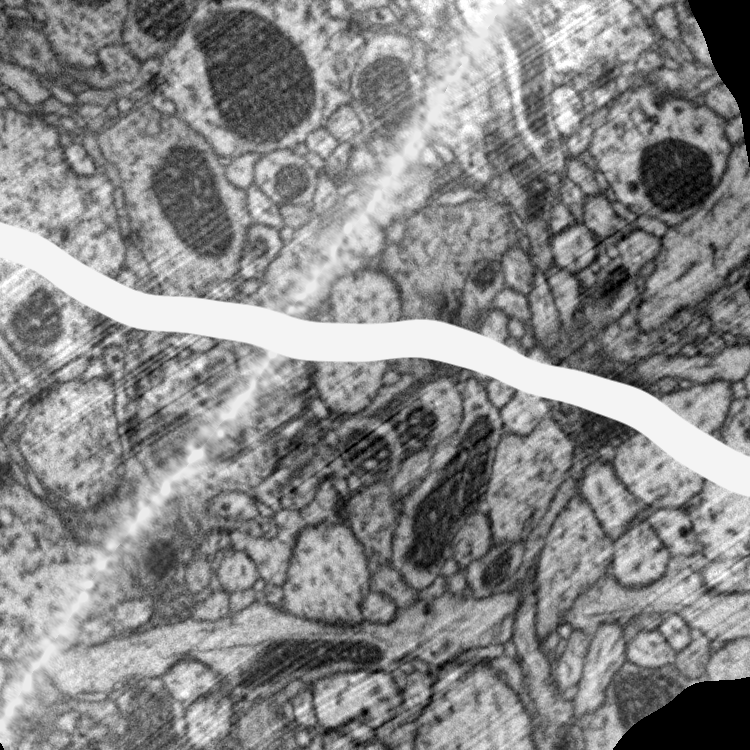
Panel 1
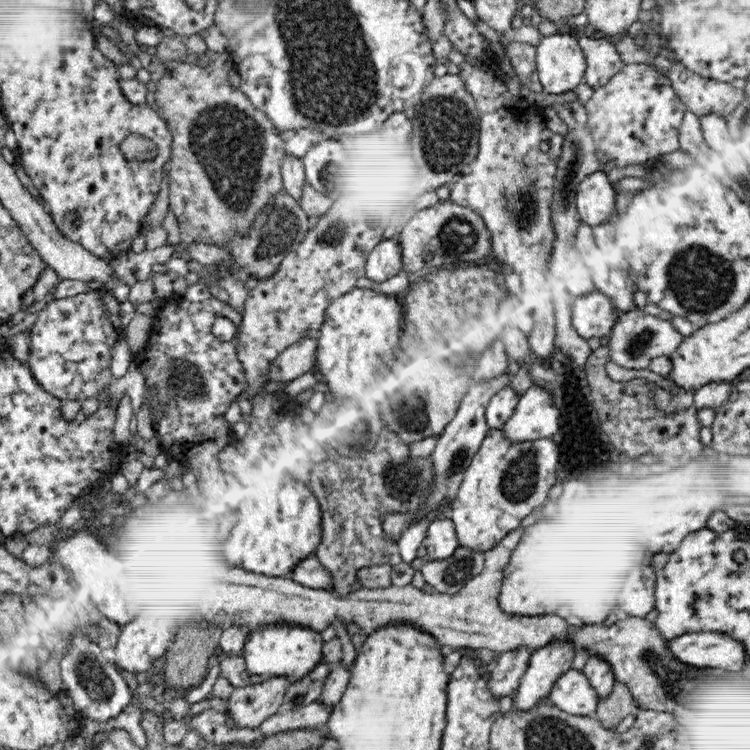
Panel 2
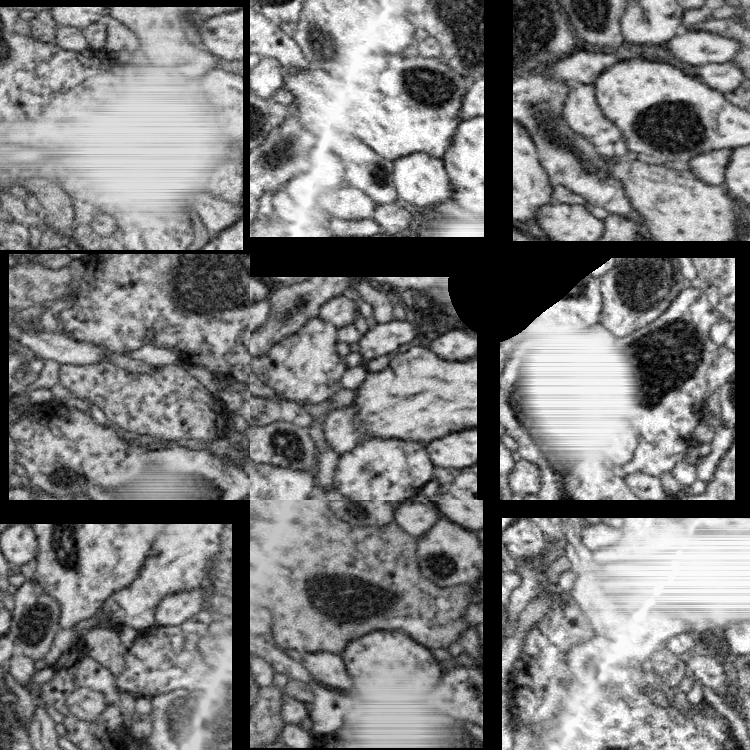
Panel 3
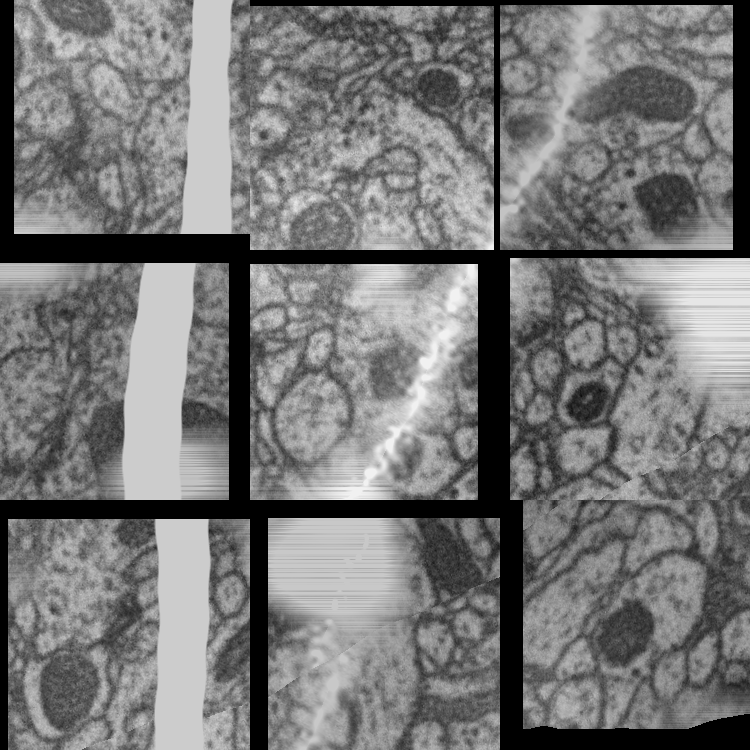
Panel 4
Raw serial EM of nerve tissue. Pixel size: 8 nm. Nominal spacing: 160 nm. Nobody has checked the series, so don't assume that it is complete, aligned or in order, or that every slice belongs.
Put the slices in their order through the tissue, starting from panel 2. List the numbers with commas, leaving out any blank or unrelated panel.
2, 1, 4, 3

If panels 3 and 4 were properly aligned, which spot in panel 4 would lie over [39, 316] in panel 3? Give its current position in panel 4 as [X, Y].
[124, 285]

